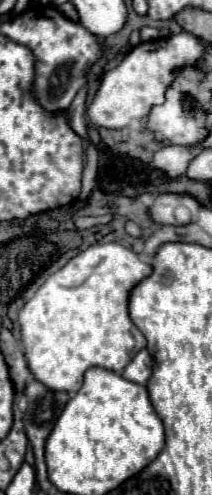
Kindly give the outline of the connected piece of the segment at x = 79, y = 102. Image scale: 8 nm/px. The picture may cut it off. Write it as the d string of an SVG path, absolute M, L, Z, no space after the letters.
M81 89L77 95L75 95L75 99L73 99L73 103L71 103L71 107L69 107L69 111L67 111L67 115L69 115L69 123L71 123L71 127L83 137L83 139L87 139L87 127L85 127L85 121L83 121L83 113L85 113L85 99L87 99L87 89Z

